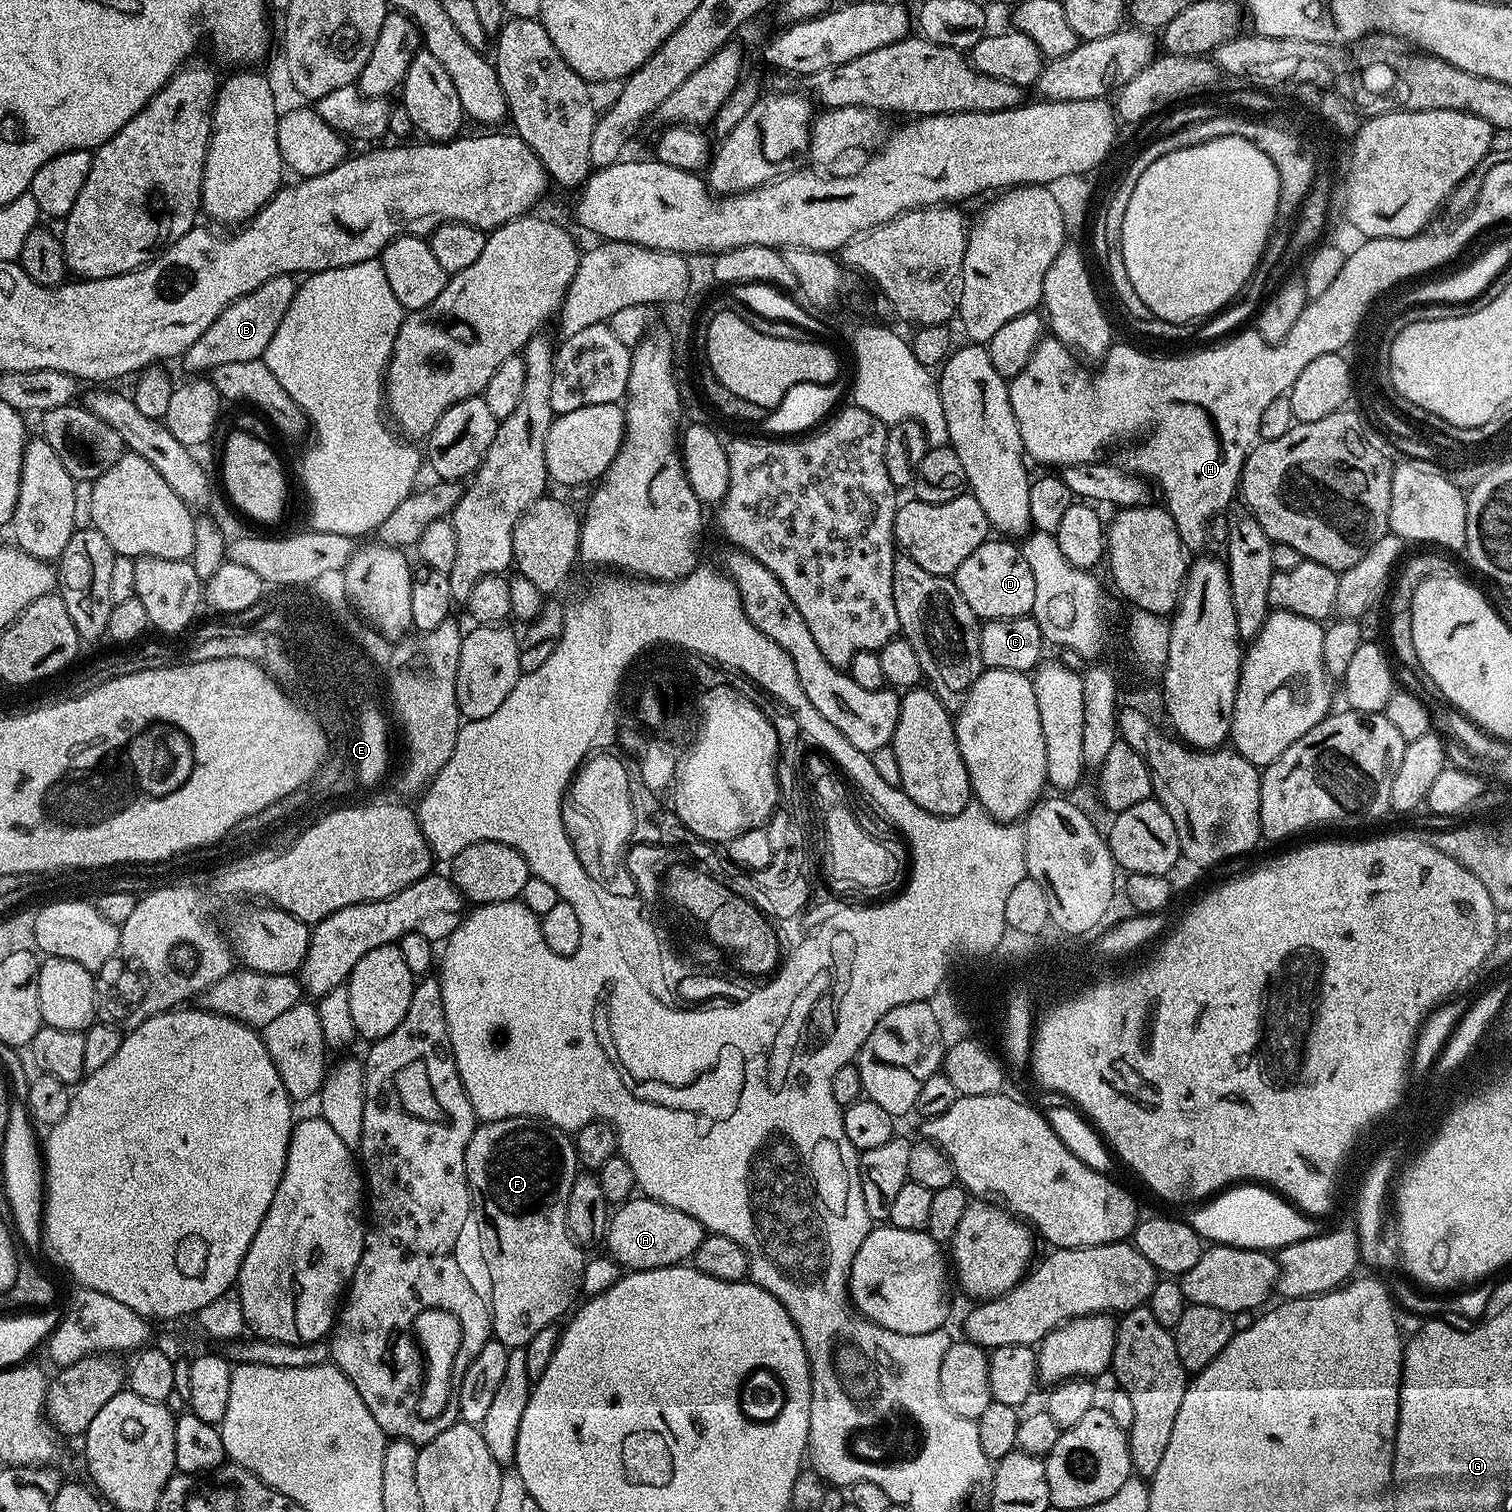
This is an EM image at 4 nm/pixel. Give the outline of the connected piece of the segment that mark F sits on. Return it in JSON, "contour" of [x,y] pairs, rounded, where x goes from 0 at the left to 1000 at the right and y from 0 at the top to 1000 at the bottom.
{"contour":[[[338,738],[334,741],[324,741],[313,747],[308,758],[308,779],[312,796],[317,807],[320,831],[325,839],[325,851],[327,852],[328,867],[325,871],[325,884],[337,893],[346,892],[362,876],[368,876],[370,870],[382,862],[388,833],[387,826],[376,815],[374,795],[377,784],[382,777],[381,758],[376,749],[353,741],[351,738]]]}

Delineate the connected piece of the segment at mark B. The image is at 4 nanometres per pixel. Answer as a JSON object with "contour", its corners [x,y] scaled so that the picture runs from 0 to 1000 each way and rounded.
{"contour":[[[195,182],[180,183],[165,194],[151,201],[149,205],[144,208],[139,218],[136,218],[136,221],[134,221],[128,229],[122,232],[120,240],[123,245],[127,246],[124,247],[138,247],[149,239],[173,237],[176,229],[179,229],[179,224],[181,224],[181,218],[184,218],[184,213],[187,213],[187,210],[189,210],[189,205],[192,205],[192,200],[194,200],[196,190]]]}

